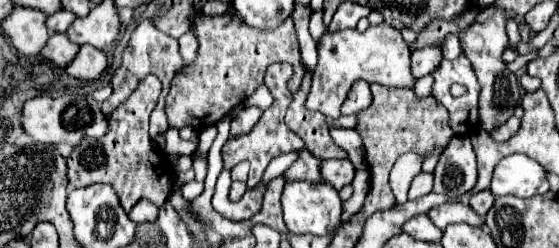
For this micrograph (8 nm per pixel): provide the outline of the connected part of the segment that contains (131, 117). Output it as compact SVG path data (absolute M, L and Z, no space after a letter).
M144 77L138 83L136 91L120 105L120 109L114 109L114 113L108 117L110 131L100 139L84 137L84 141L74 147L74 151L66 159L70 187L78 189L94 183L108 183L118 193L120 205L126 209L126 213L140 199L150 199L158 207L166 201L174 179L172 169L162 155L150 149L148 135L148 119L152 109L156 107L160 91L162 83L158 77Z

